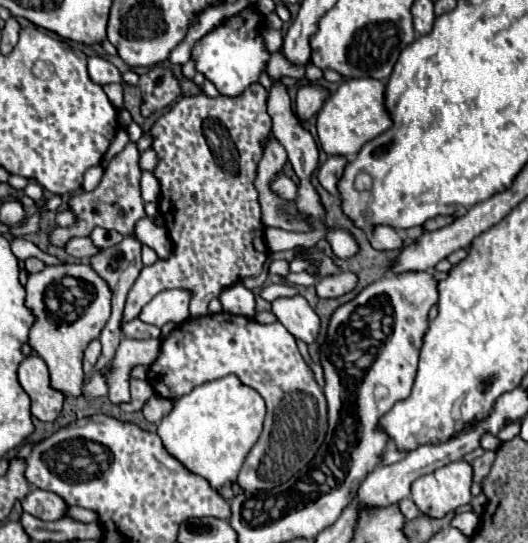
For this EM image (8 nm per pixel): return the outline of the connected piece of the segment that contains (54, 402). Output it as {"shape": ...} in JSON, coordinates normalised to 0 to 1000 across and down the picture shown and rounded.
{"shape":[[[55,654],[36,672],[36,705],[59,731],[59,761],[78,775],[104,775],[116,761],[119,724],[97,716],[93,683],[78,657]]]}

